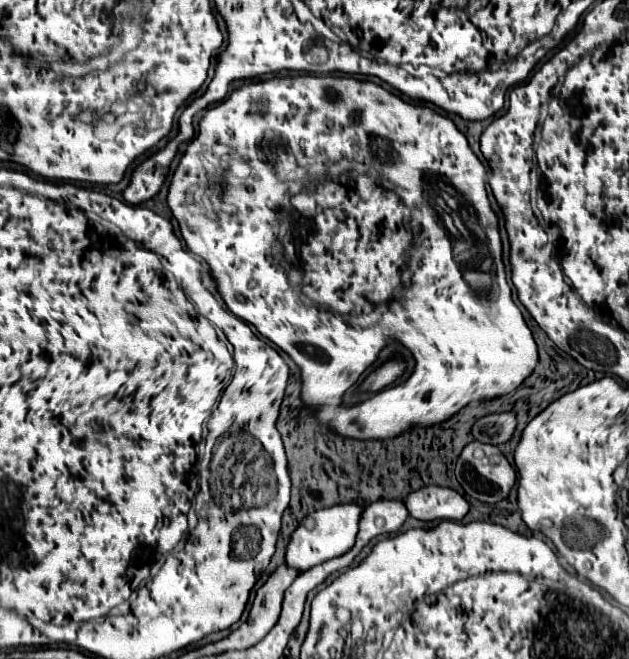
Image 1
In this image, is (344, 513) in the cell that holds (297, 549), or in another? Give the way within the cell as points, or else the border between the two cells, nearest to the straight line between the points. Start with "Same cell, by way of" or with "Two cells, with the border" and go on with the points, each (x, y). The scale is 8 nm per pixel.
Same cell, by way of (306, 541), (323, 535)

